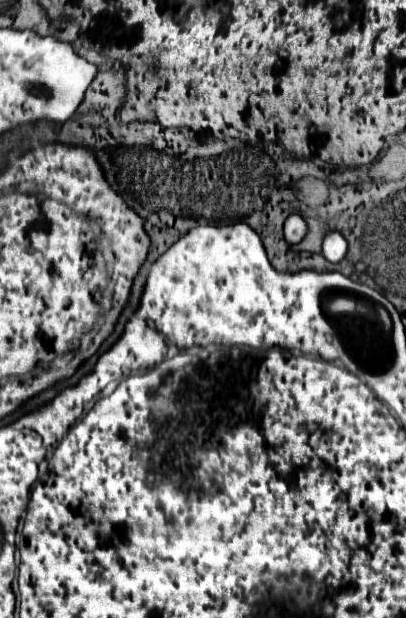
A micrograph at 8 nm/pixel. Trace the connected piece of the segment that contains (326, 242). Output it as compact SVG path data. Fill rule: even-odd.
M327 233L323 239L323 257L331 263L339 263L347 253L347 241L341 233Z

